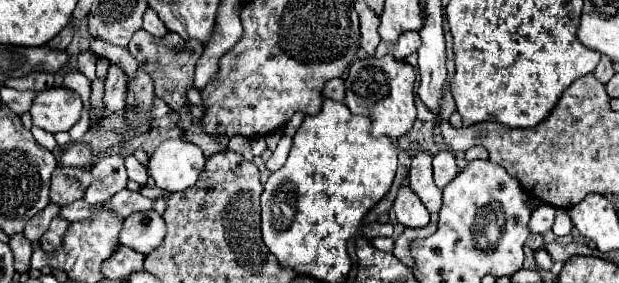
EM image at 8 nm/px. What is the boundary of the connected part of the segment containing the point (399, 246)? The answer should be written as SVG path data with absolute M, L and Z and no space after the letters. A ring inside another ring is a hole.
M430 223L430 225L422 227L422 229L406 229L406 231L396 239L396 245L394 245L394 251L392 251L392 253L394 253L404 265L414 267L414 257L412 257L412 253L410 253L410 243L412 243L414 239L432 235L434 231L436 231L436 223Z

